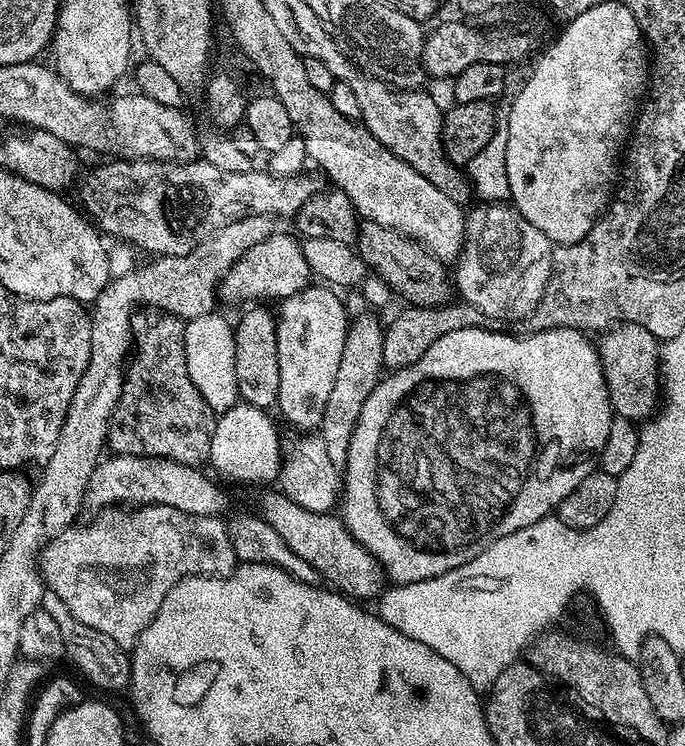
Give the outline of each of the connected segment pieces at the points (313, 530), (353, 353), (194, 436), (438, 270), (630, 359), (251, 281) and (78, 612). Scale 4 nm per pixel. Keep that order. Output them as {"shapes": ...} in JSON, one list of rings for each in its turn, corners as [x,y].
{"shapes":[[[[279,490],[268,492],[260,500],[259,515],[298,554],[298,558],[306,558],[314,566],[317,575],[324,579],[335,591],[356,602],[375,601],[386,588],[384,570],[361,544],[350,534],[343,519],[332,512],[315,512],[306,510],[306,506],[298,506],[289,496]]],[[[372,316],[353,319],[348,330],[346,346],[342,350],[342,363],[338,366],[338,375],[334,381],[334,391],[326,402],[326,410],[318,432],[322,442],[326,442],[330,462],[334,462],[334,466],[338,469],[343,469],[344,463],[348,461],[350,440],[354,438],[359,415],[362,414],[362,408],[366,406],[366,400],[370,398],[370,394],[374,394],[374,386],[378,386],[385,371],[382,354],[384,330],[385,325],[379,324]]],[[[140,310],[133,315],[134,347],[124,369],[122,394],[108,421],[106,444],[115,455],[157,456],[193,466],[208,460],[218,416],[190,382],[184,326],[185,321],[168,312]]],[[[364,220],[360,225],[360,234],[354,245],[357,252],[373,273],[381,276],[392,287],[395,295],[405,296],[409,305],[417,308],[433,308],[439,304],[449,303],[453,295],[454,284],[444,273],[445,265],[429,252],[417,240],[400,236],[398,230],[378,226],[378,222]]],[[[617,323],[609,327],[598,340],[600,365],[606,378],[612,411],[633,422],[643,422],[658,408],[658,393],[662,388],[660,374],[660,344],[646,326]]],[[[276,230],[264,241],[250,248],[222,278],[218,289],[219,299],[223,303],[225,300],[228,304],[245,303],[244,305],[249,302],[268,302],[264,300],[279,302],[309,287],[313,275],[306,262],[304,245],[295,235],[292,236]]],[[[145,504],[133,507],[131,510],[125,510],[120,506],[109,506],[97,511],[95,515],[92,524],[84,524],[81,528],[69,526],[63,532],[59,532],[57,536],[51,537],[45,543],[38,557],[38,567],[40,575],[44,577],[47,591],[58,594],[58,598],[62,598],[62,602],[66,602],[66,608],[70,610],[74,619],[82,622],[82,626],[91,626],[93,630],[102,630],[102,634],[114,638],[114,642],[118,642],[118,646],[122,649],[135,648],[136,639],[142,634],[142,630],[146,630],[146,626],[150,626],[150,622],[158,614],[166,594],[170,594],[172,587],[185,576],[226,576],[237,567],[238,561],[232,545],[232,534],[229,525],[221,517],[191,516],[182,510],[174,510],[170,506],[162,506],[161,504]]]]}

